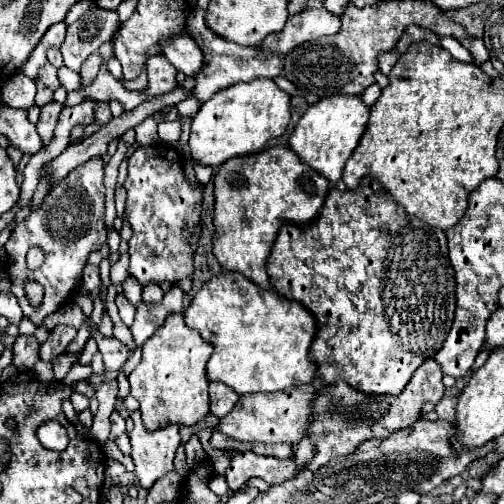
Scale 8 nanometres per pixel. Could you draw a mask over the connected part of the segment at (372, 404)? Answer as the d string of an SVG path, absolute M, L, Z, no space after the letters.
M434 359L424 361L420 369L412 375L412 381L406 385L404 393L398 397L388 395L366 395L352 389L346 383L334 383L320 389L314 401L314 415L312 415L312 441L318 447L318 453L310 459L308 467L318 469L326 465L330 459L340 455L350 455L356 447L368 439L386 439L392 433L406 429L420 417L420 409L424 403L440 403L444 395L442 385L442 369Z

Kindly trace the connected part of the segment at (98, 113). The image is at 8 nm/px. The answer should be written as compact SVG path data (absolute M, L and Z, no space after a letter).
M99 102L95 109L95 119L99 121L102 126L107 125L113 116L107 103Z

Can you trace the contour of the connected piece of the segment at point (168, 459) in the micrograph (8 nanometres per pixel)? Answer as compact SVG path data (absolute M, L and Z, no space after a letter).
M134 411L130 417L134 421L134 429L130 433L130 445L132 445L130 457L136 465L138 483L144 489L150 489L162 475L174 469L172 461L180 445L178 427L168 425L164 429L148 433L142 425L140 411Z

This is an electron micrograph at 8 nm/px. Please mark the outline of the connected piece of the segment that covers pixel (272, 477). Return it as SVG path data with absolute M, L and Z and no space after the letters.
M236 453L226 469L226 483L232 491L244 487L244 483L252 477L264 479L268 485L278 485L280 481L288 481L298 473L294 459L276 459L276 457L262 457L256 453Z

